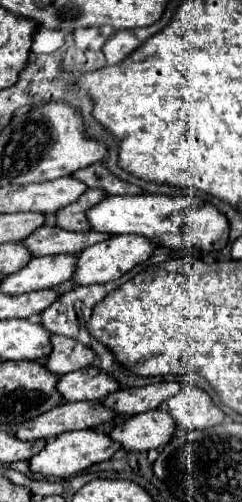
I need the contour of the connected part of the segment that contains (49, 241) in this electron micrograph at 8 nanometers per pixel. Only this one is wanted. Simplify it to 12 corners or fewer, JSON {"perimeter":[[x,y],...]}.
{"perimeter":[[44,225],[22,245],[32,257],[78,253],[106,233]]}

